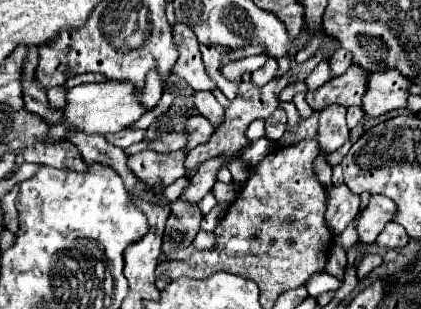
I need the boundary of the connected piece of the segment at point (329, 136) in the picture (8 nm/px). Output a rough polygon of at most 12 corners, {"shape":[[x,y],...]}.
{"shape":[[330,105],[320,113],[320,151],[348,141],[346,109]]}

